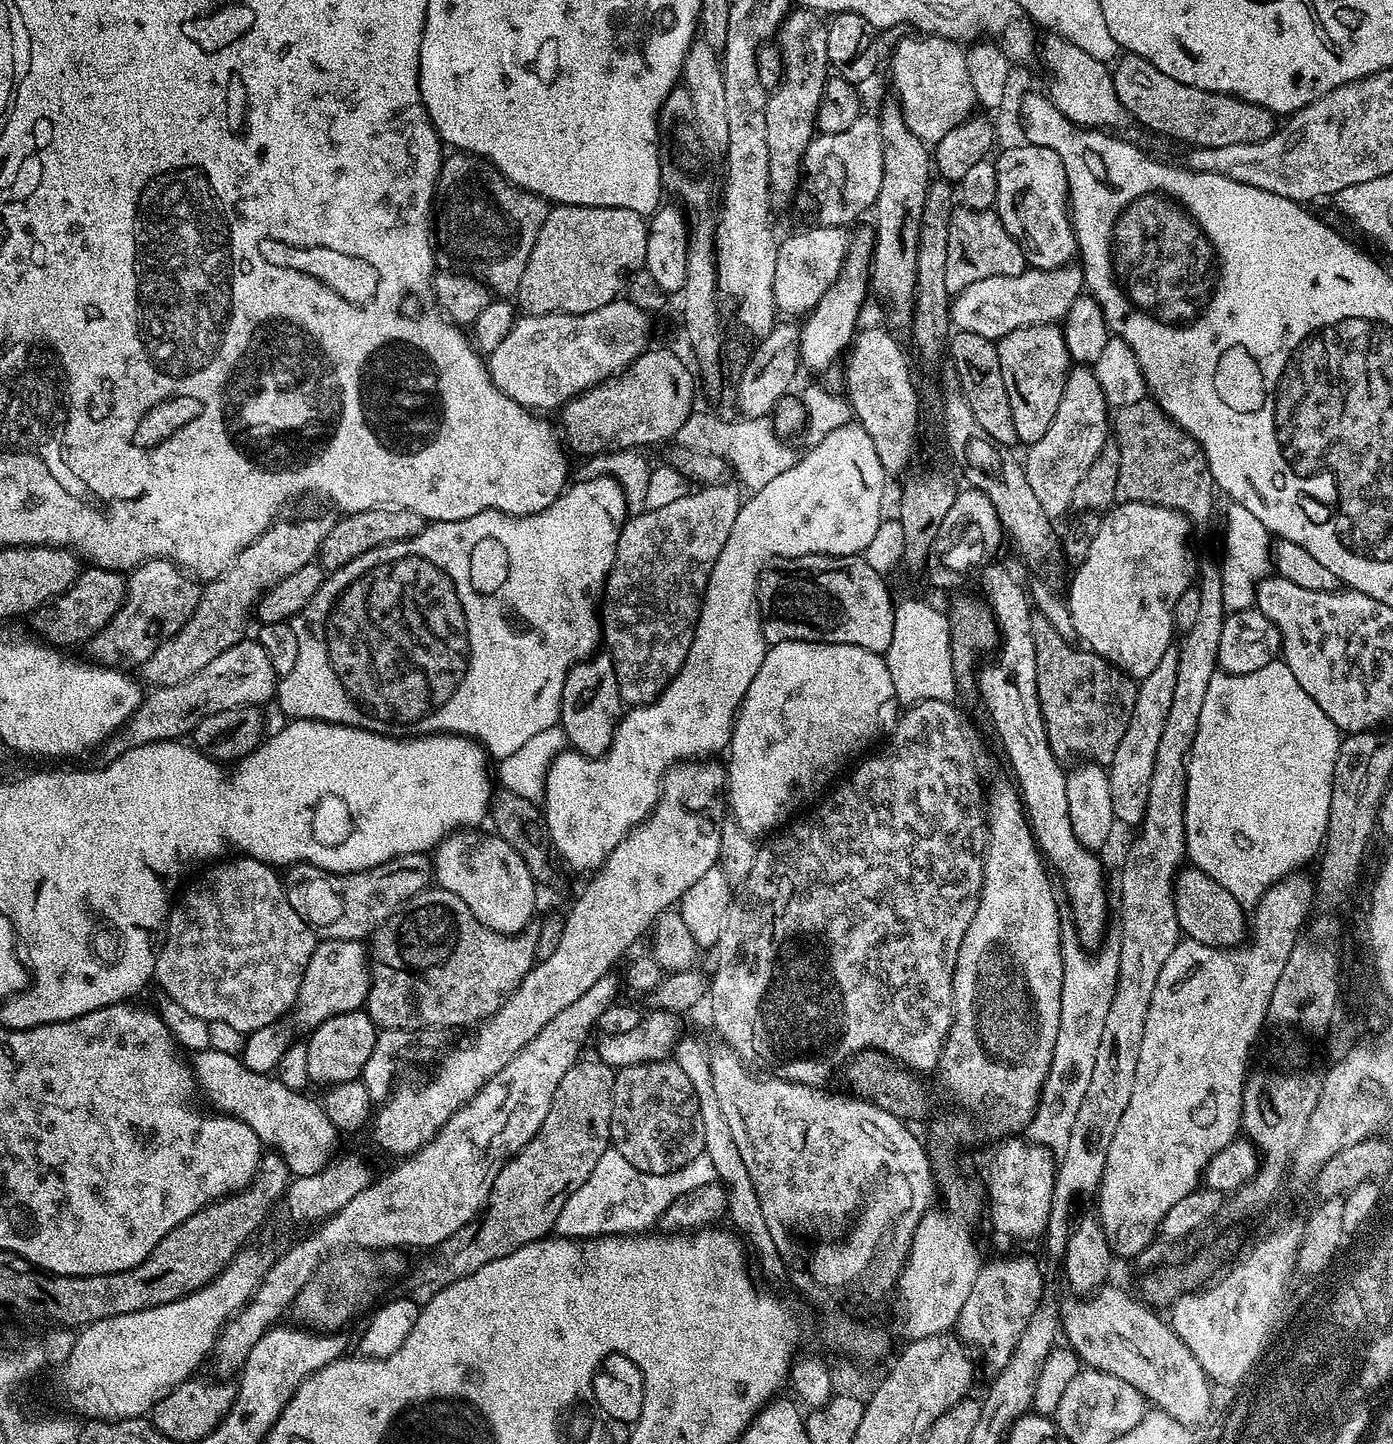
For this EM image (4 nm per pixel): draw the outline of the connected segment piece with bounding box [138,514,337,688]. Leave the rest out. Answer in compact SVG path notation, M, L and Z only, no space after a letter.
M330 514L329 516L308 516L305 520L292 520L289 524L273 522L261 536L254 538L254 542L250 542L250 546L243 548L234 558L234 562L230 562L230 566L226 566L226 570L222 570L220 576L215 576L213 580L209 580L203 585L200 601L194 614L190 614L190 618L184 625L173 636L162 641L158 650L154 650L154 654L150 654L150 658L146 658L146 662L140 665L138 672L139 675L144 675L143 683L158 688L174 686L178 682L190 678L190 674L198 674L198 670L202 670L202 666L207 666L213 658L218 658L218 654L222 654L222 650L230 650L230 646L245 639L244 627L248 624L248 616L250 620L254 612L254 605L263 596L265 588L272 588L278 582L282 582L282 578L290 578L290 574L302 570L302 566L313 563L322 546L322 538L326 538L326 534L330 534L336 519L335 515Z

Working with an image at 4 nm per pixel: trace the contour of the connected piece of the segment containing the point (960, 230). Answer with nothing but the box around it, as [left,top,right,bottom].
[946,207,1026,294]

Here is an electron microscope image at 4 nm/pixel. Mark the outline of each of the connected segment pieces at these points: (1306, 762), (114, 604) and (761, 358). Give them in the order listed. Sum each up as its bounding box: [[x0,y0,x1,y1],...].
[[1184,662,1342,906],[30,566,126,646],[736,322,802,419]]

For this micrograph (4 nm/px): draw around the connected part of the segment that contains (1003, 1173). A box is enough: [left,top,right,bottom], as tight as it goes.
[990,1138,1058,1240]

